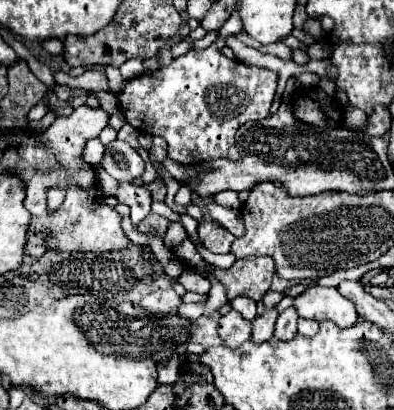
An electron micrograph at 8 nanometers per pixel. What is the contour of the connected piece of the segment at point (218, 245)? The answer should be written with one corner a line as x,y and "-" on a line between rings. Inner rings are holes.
209,221
199,225
199,237
203,241
203,245
211,251
211,253
229,253
231,243
233,243
233,235
229,231
225,231
219,223

